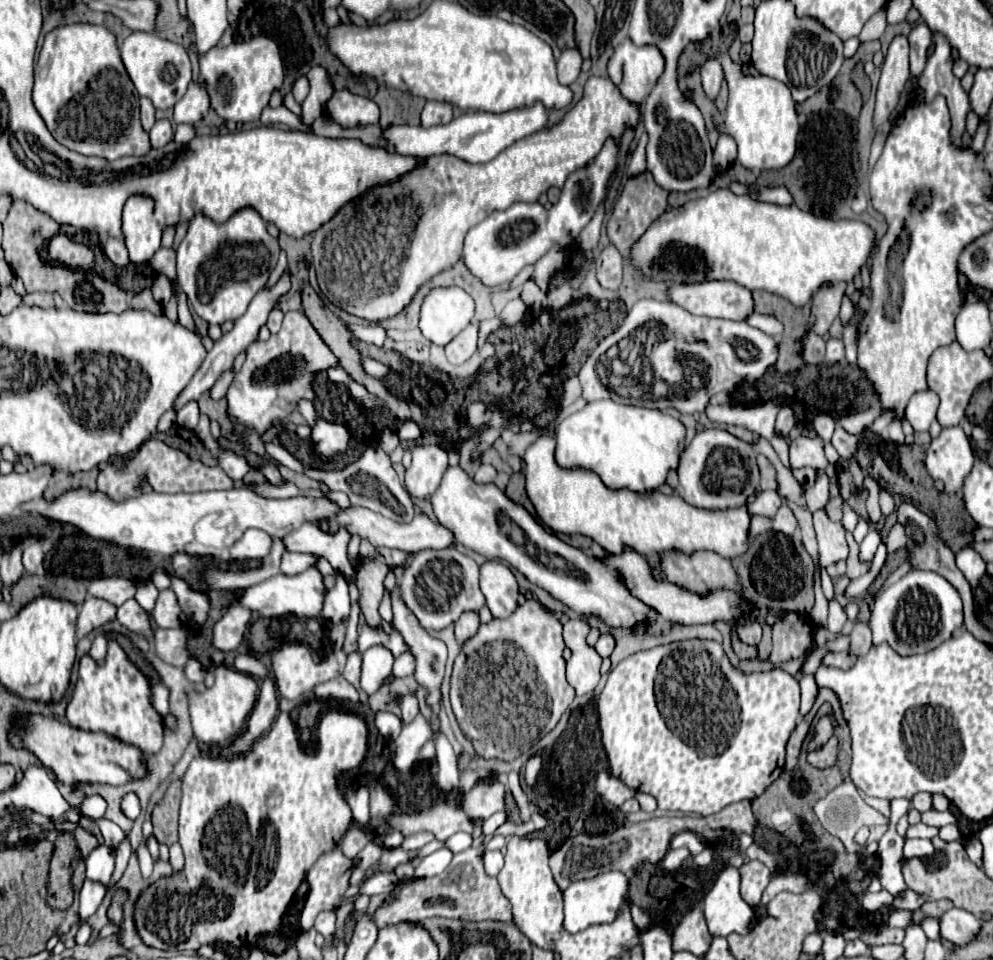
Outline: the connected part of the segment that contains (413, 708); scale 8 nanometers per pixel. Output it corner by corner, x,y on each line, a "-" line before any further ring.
405,694
405,696
397,696
393,702
397,702
397,706
401,708
403,714
417,714
419,712
419,704
417,704
417,696
415,694

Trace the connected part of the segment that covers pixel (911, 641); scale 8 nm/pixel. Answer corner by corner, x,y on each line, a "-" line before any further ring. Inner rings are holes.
911,570
899,582
879,592
869,626
873,630
873,644
887,642
901,656
925,654
949,640
951,634
963,626
959,592
935,572

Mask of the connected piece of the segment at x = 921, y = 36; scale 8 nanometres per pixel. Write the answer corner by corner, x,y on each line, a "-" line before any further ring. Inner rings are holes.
921,22
915,24
913,30
909,32
909,44
911,44
911,74
919,76
921,70
925,68
925,60
927,60
927,50
931,46
931,28

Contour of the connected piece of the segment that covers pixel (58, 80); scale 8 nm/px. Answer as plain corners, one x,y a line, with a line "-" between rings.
67,24
45,36
35,64
33,104
51,136
83,156
117,160
151,152
149,134
139,122
139,94
123,68
115,36
105,26

